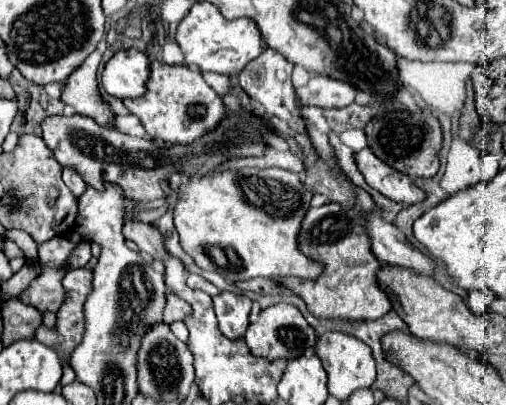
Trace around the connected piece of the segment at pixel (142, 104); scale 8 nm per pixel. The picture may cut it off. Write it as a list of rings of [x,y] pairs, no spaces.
[[[152,62],[152,74],[148,80],[148,92],[140,98],[126,98],[124,106],[140,118],[142,126],[146,128],[148,136],[152,140],[166,140],[170,144],[192,144],[196,138],[204,136],[206,132],[214,130],[216,124],[224,118],[224,102],[222,98],[204,82],[202,74],[198,70],[190,70],[188,66],[168,66],[164,62]]]

